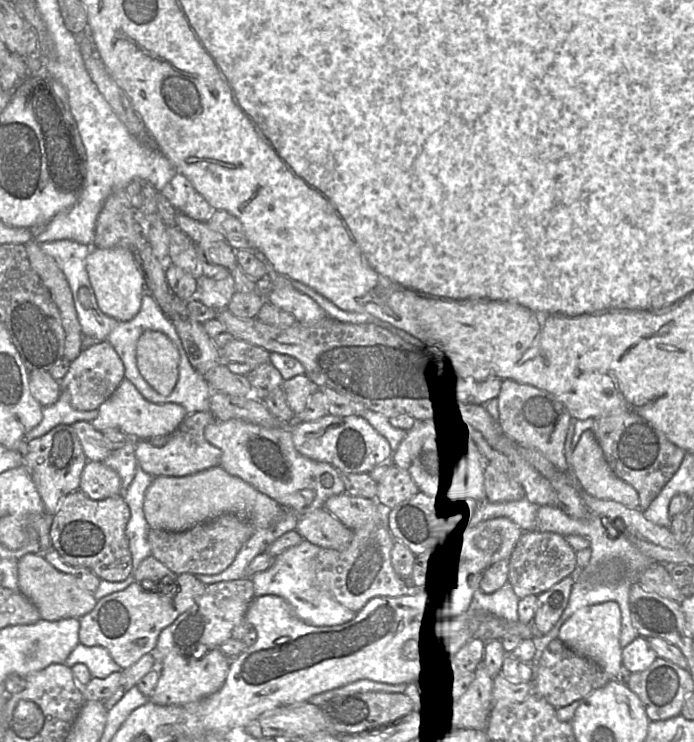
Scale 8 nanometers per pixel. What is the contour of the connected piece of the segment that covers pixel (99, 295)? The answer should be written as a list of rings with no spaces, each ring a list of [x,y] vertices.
[[[91,247],[86,258],[86,270],[99,309],[119,322],[132,319],[140,310],[146,282],[132,251],[123,247]]]

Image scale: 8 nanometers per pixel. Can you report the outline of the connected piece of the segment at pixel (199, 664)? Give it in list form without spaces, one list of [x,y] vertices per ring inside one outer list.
[[[218,647],[209,649],[201,659],[169,654],[158,665],[160,677],[149,699],[159,705],[184,705],[211,695],[225,683],[229,664],[229,658]]]

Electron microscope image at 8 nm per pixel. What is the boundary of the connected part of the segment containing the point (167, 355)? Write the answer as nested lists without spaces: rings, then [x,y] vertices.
[[[146,330],[137,342],[136,360],[140,374],[155,391],[162,396],[172,393],[178,381],[180,355],[165,334]]]

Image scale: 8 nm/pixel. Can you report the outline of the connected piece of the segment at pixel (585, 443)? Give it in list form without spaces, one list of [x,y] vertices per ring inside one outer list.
[[[592,429],[583,432],[574,447],[571,468],[573,478],[588,494],[639,507],[637,491],[612,471]]]

